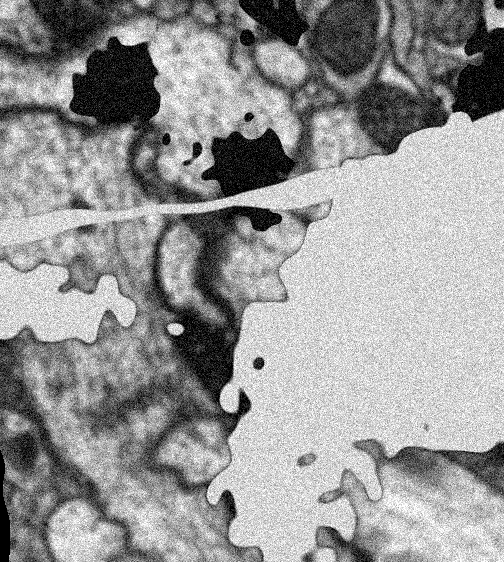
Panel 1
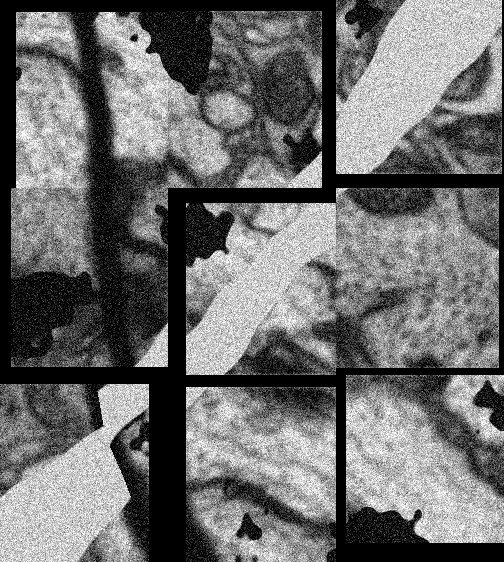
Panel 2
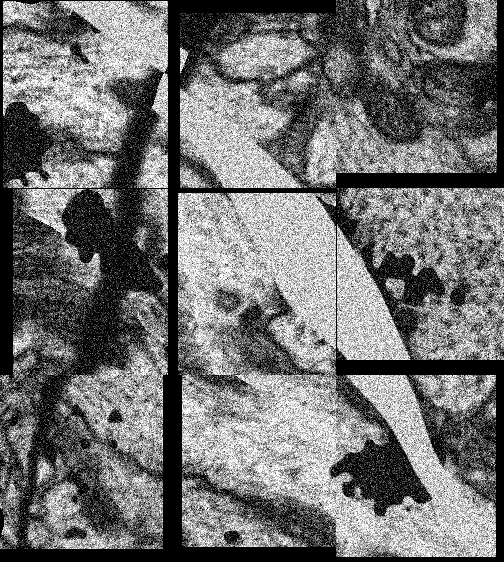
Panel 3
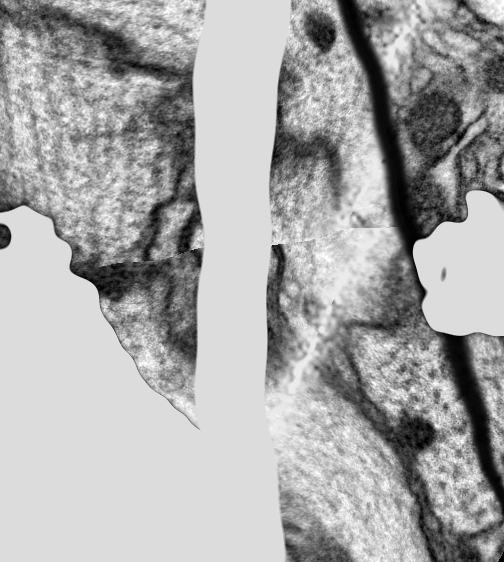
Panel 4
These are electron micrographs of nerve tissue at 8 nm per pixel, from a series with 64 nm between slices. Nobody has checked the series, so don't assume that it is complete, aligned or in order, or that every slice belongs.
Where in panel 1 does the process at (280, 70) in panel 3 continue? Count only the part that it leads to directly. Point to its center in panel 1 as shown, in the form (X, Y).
(278, 60)

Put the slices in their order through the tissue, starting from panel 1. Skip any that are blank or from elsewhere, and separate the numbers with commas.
1, 2, 4, 3

